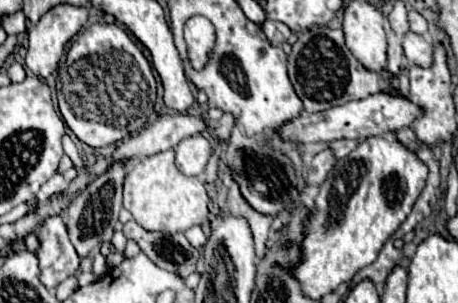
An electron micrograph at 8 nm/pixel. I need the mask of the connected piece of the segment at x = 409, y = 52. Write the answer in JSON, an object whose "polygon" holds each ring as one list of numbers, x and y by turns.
{"polygon":[[408,32,404,38,404,56,410,66,428,68,434,62,434,46,424,36]]}

